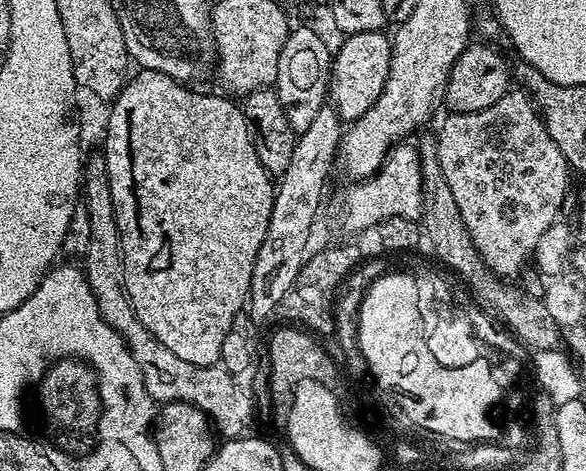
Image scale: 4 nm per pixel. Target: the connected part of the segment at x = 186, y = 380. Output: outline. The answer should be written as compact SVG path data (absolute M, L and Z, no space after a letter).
M98 153L85 160L82 169L82 186L80 200L87 206L89 220L88 245L80 255L80 266L86 273L86 280L96 297L96 305L108 325L120 333L126 348L136 357L144 381L155 404L187 403L210 416L213 430L223 440L244 439L251 434L254 427L254 399L241 387L239 380L221 365L192 365L176 357L168 345L160 345L148 329L136 317L122 286L122 256L120 254L120 233L116 225L116 213L112 205L112 189L108 181L105 154Z

